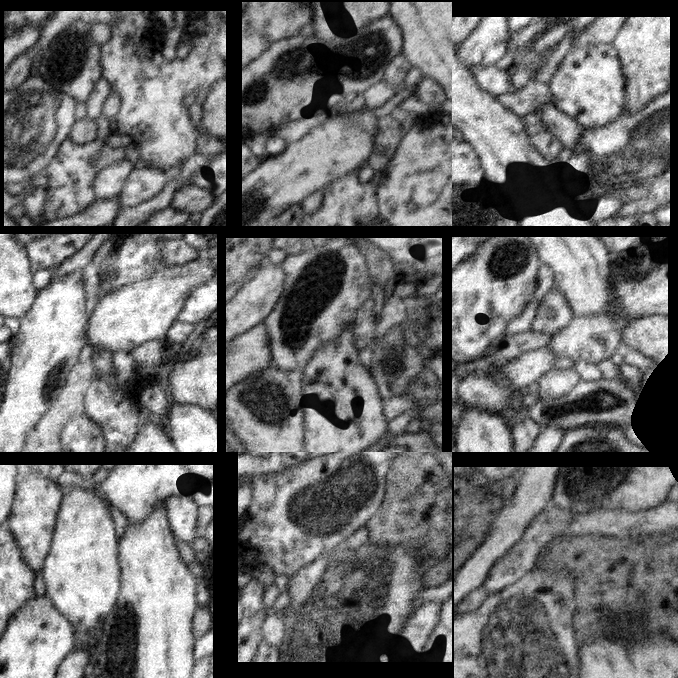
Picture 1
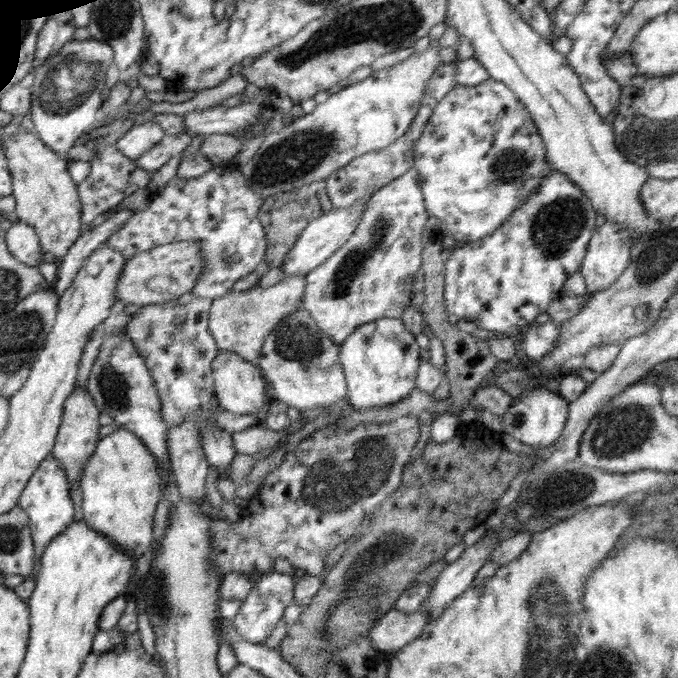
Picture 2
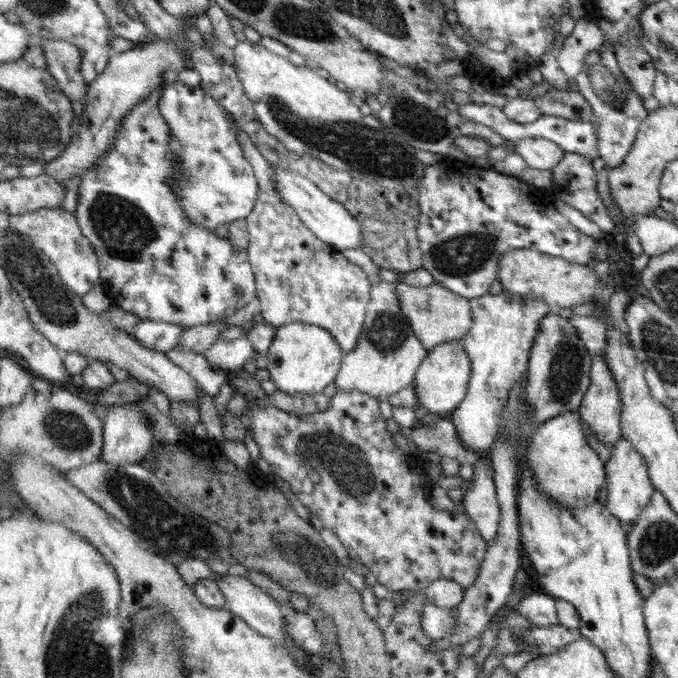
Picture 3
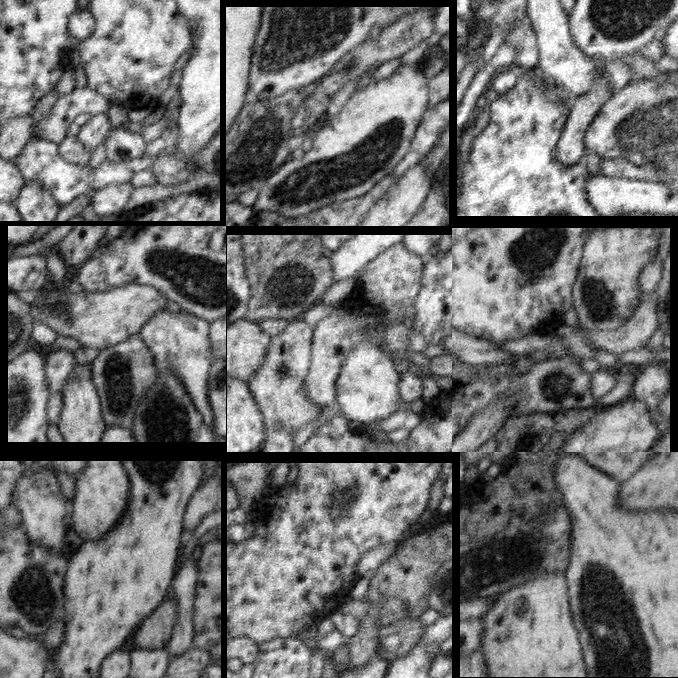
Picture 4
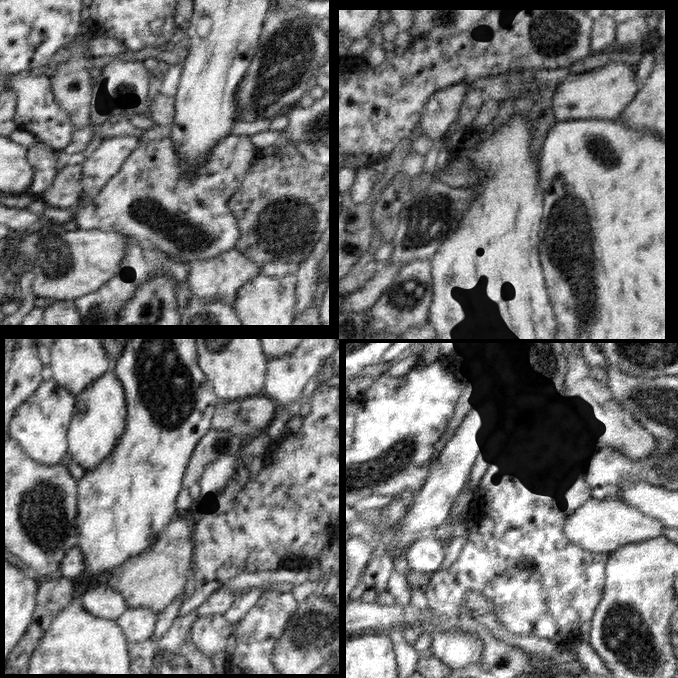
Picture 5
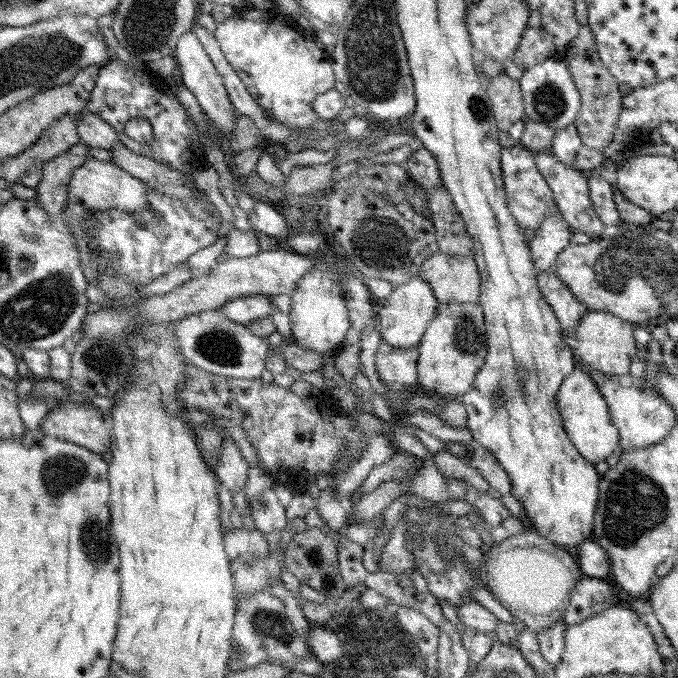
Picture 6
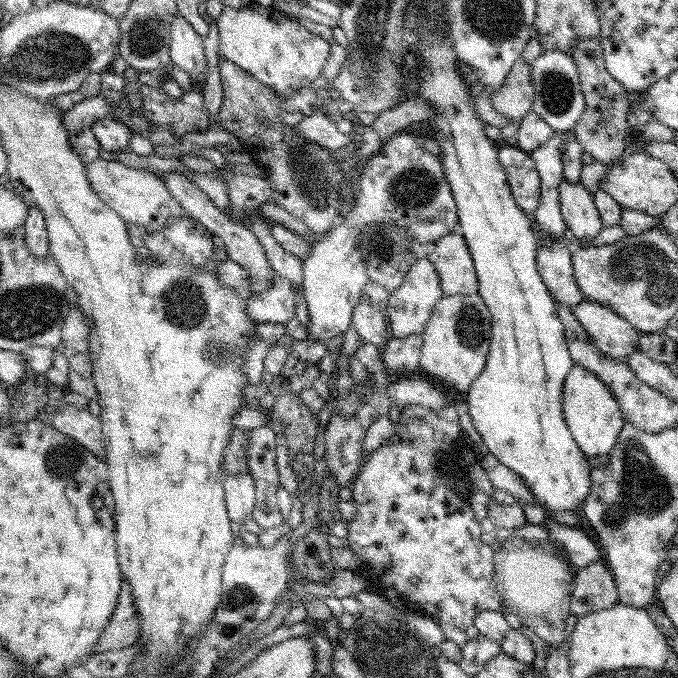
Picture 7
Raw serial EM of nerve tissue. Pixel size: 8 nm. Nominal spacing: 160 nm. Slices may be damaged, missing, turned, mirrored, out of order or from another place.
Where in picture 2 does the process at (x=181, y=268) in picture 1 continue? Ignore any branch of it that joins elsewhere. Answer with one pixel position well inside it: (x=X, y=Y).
(x=164, y=274)

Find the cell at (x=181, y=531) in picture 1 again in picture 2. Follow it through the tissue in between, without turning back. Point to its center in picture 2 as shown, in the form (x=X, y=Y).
(x=174, y=339)

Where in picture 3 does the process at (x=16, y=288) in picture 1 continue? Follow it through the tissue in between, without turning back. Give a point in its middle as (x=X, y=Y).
(x=671, y=130)

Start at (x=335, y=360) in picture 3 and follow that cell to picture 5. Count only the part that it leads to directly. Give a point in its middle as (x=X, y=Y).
(x=366, y=670)

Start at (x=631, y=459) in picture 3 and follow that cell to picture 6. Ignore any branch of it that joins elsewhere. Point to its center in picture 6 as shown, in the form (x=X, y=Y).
(x=643, y=417)

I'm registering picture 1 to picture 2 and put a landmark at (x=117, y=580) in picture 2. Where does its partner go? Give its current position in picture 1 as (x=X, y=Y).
(x=78, y=635)

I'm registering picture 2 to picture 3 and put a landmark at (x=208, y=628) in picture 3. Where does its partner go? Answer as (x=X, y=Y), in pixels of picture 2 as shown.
(x=469, y=628)

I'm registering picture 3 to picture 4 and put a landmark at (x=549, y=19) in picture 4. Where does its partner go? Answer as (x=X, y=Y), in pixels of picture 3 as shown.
(x=114, y=7)

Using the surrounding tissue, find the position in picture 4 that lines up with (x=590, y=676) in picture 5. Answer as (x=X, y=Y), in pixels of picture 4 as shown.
(x=575, y=355)

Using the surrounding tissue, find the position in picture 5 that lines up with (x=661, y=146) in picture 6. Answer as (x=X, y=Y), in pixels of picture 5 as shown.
(x=5, y=131)

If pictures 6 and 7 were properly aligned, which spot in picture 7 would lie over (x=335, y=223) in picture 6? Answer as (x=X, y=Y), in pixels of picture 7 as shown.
(x=335, y=223)

